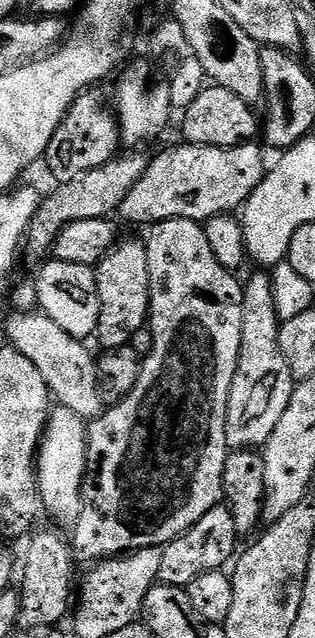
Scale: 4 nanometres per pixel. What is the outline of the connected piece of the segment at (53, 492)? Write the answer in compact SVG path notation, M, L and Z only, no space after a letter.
M65 409L60 413L51 414L48 419L48 426L42 436L42 442L36 456L36 474L38 476L38 493L41 506L54 519L59 519L62 523L73 524L77 520L79 511L82 508L82 491L84 476L87 474L86 448L88 446L87 436L84 434L84 427L81 427L79 416L73 411Z

